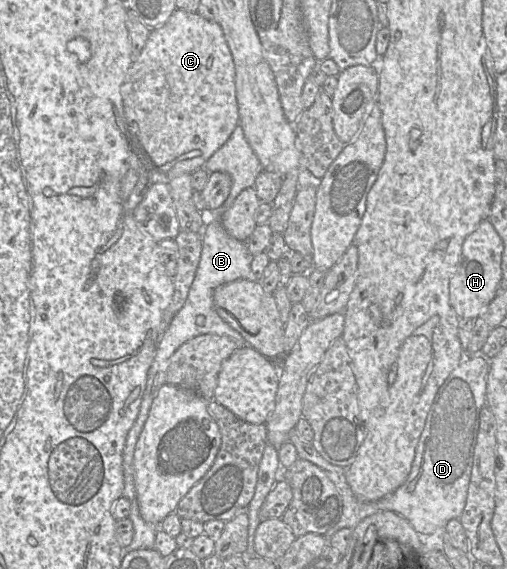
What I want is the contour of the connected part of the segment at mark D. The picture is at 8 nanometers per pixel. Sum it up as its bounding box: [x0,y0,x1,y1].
[291,354,490,540]

